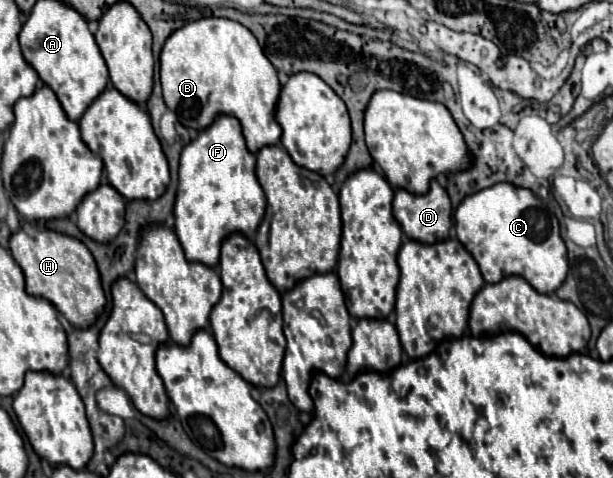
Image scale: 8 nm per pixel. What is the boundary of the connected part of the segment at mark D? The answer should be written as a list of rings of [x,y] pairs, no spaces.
[[[433,180],[431,182],[431,190],[423,196],[417,194],[409,194],[405,190],[397,190],[395,192],[395,200],[393,200],[393,214],[395,220],[401,224],[405,236],[411,240],[415,238],[415,242],[443,242],[449,238],[449,230],[451,230],[451,202],[449,196],[445,192],[445,188]]]

